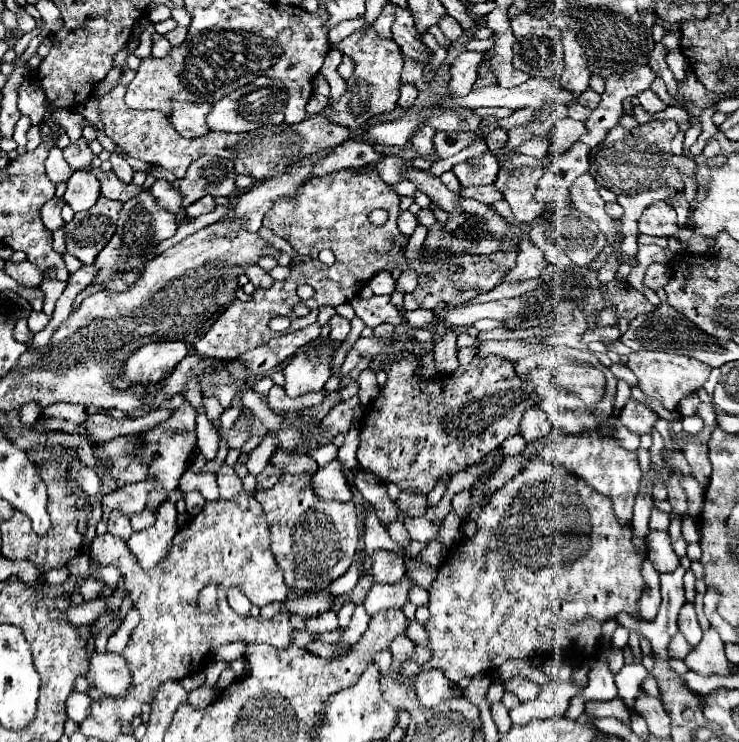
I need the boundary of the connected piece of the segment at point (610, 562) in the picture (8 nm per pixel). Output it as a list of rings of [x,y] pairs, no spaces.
[[[537,459],[527,463],[523,471],[489,497],[477,519],[477,535],[449,553],[449,561],[445,559],[433,587],[429,587],[431,617],[425,623],[425,631],[433,659],[419,673],[441,669],[457,685],[463,677],[499,669],[507,659],[561,653],[573,641],[577,641],[577,651],[593,655],[599,647],[601,625],[605,621],[615,619],[621,611],[637,615],[643,577],[641,557],[633,547],[633,529],[619,527],[609,499],[597,495],[597,491],[581,483],[581,479],[573,479],[573,475],[569,477],[569,535],[557,535],[559,509],[565,511],[565,471],[551,463],[537,463]]]

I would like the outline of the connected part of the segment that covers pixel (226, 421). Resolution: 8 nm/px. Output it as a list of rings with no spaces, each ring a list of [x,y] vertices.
[[[231,407],[227,411],[223,411],[221,415],[221,425],[223,425],[223,437],[227,437],[227,429],[237,421],[237,417],[241,415],[241,407]]]

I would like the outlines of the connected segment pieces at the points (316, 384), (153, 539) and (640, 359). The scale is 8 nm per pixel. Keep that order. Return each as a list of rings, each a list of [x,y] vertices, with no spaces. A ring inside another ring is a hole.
[[[309,349],[299,351],[289,365],[283,369],[285,373],[285,391],[289,397],[301,397],[311,391],[319,391],[327,379],[331,377],[331,359],[329,353],[311,355]]]
[[[165,501],[157,511],[157,523],[149,531],[133,533],[129,549],[143,569],[155,567],[171,549],[171,539],[177,533],[177,509],[173,501]]]
[[[665,351],[631,353],[629,355],[629,367],[639,377],[639,389],[645,395],[661,401],[661,405],[669,411],[675,411],[683,397],[701,389],[709,377],[709,373],[711,373],[711,367],[697,361],[695,357],[683,355],[683,353],[665,353]]]

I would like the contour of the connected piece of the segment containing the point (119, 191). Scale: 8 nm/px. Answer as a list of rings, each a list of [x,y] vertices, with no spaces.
[[[85,167],[85,169],[91,171],[99,179],[99,183],[101,183],[101,195],[107,197],[107,199],[117,199],[117,201],[125,203],[125,201],[133,199],[135,195],[139,195],[143,191],[143,187],[137,187],[133,183],[129,183],[129,185],[121,183],[111,171],[105,173],[105,171],[101,171],[101,167]]]

